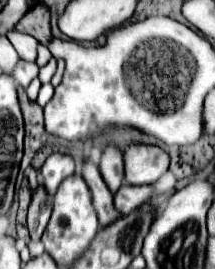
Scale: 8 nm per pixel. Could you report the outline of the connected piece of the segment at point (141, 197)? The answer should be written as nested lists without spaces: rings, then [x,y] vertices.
[[[123,185],[121,191],[117,191],[117,195],[115,195],[115,207],[123,215],[129,215],[135,209],[139,209],[141,205],[153,201],[155,195],[157,195],[155,187],[151,187],[151,185],[141,185],[141,187]]]

